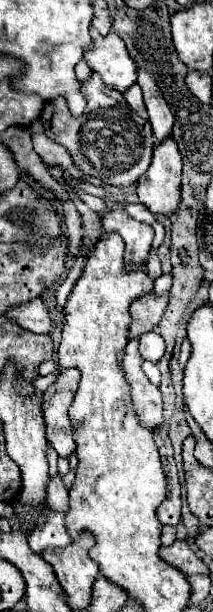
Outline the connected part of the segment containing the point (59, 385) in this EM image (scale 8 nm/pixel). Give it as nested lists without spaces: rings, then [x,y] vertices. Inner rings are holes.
[[[61,369],[55,383],[43,393],[43,415],[47,423],[47,441],[61,455],[69,457],[75,451],[73,429],[67,409],[75,397],[79,385],[77,369]]]

